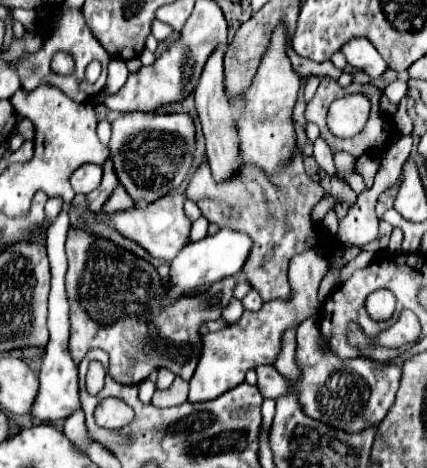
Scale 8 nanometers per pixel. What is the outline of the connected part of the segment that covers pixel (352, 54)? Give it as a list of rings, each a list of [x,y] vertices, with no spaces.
[[[351,38],[341,46],[341,52],[349,66],[367,72],[371,78],[379,78],[387,70],[387,64],[379,58],[379,52],[367,38]]]

